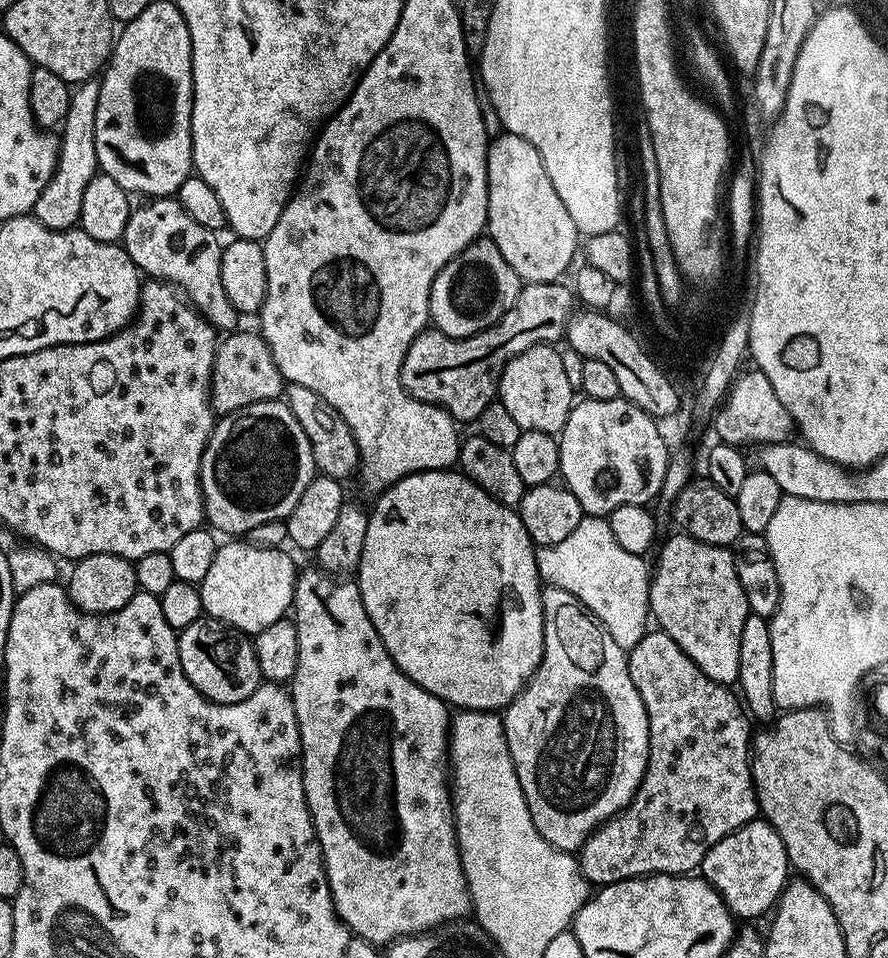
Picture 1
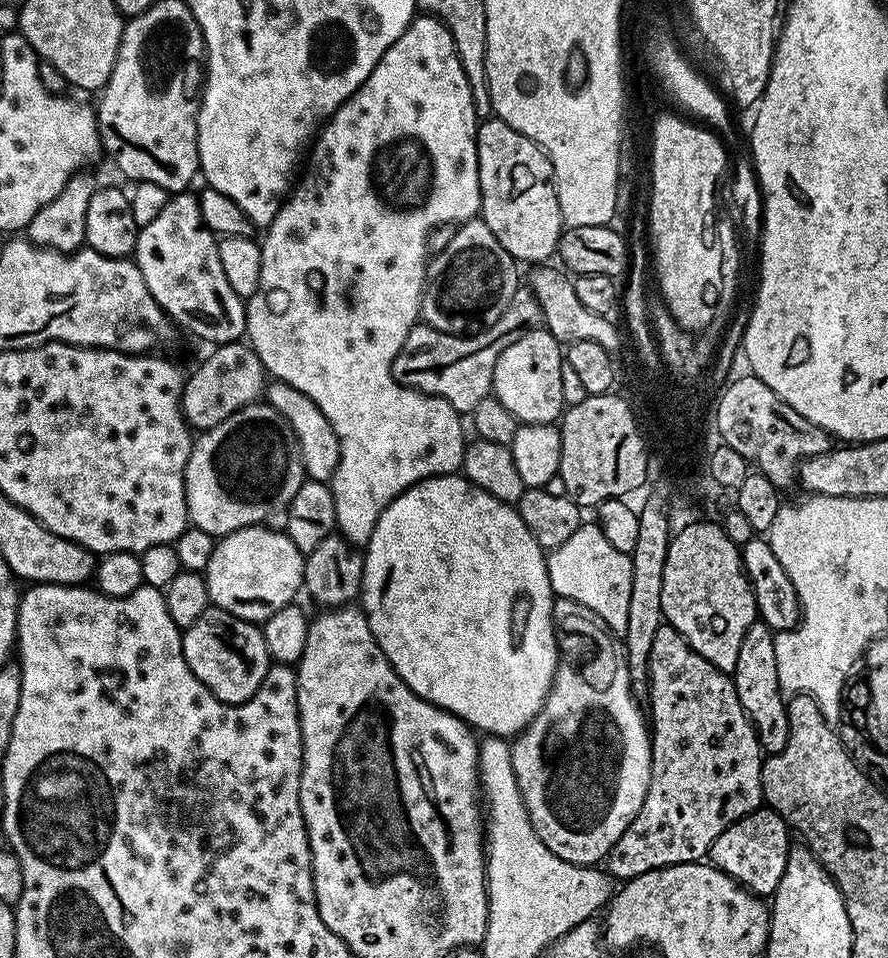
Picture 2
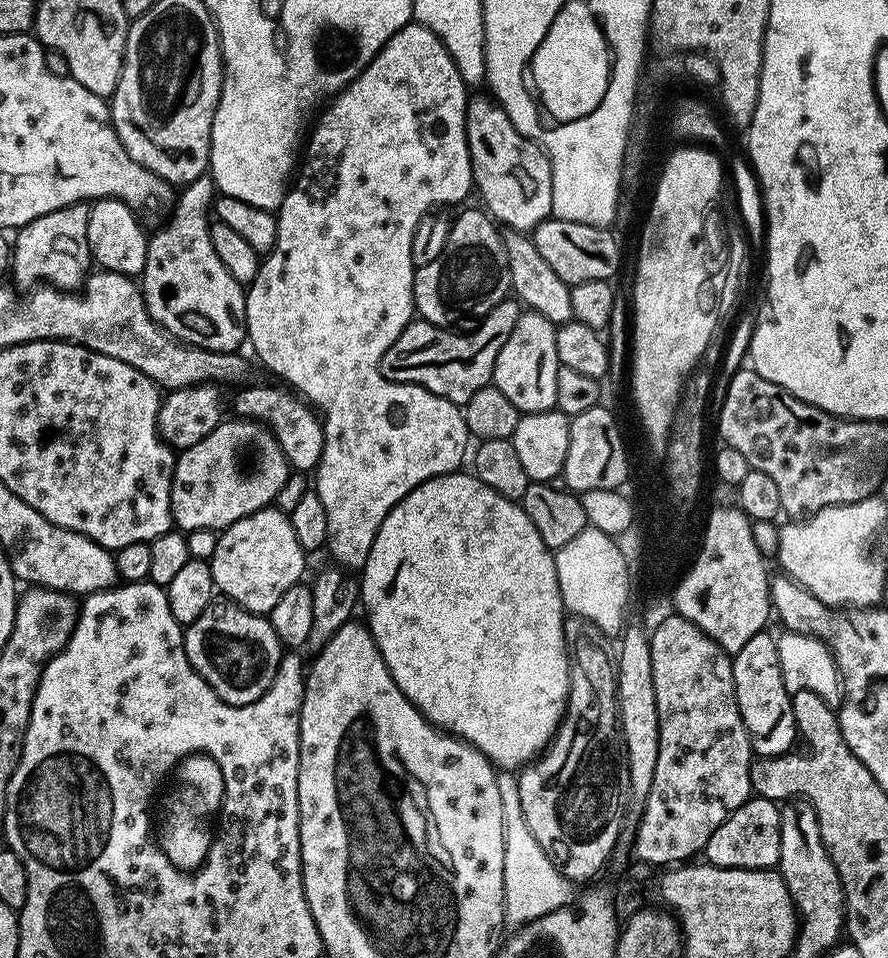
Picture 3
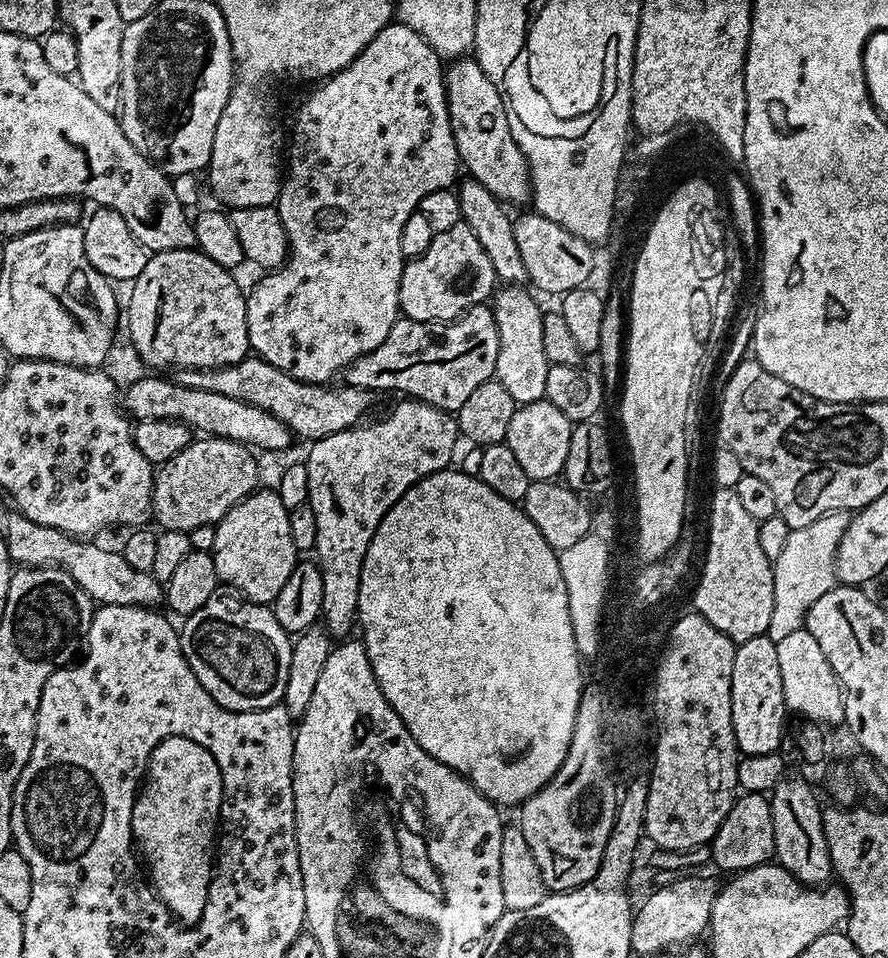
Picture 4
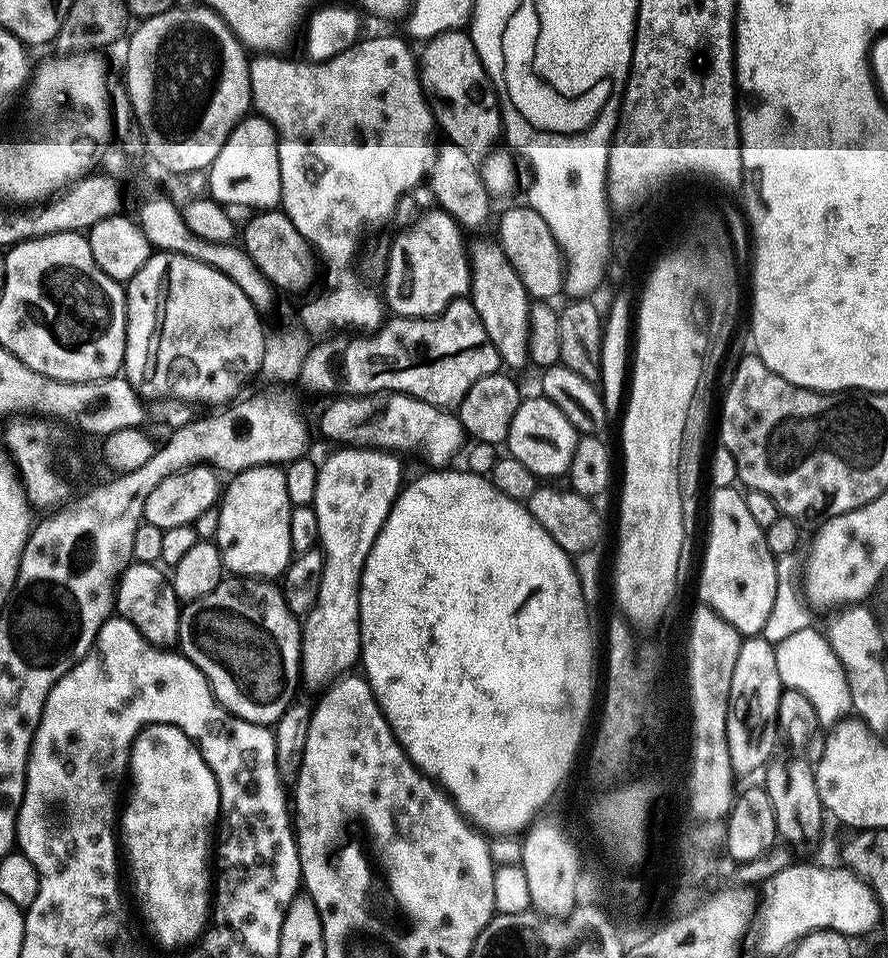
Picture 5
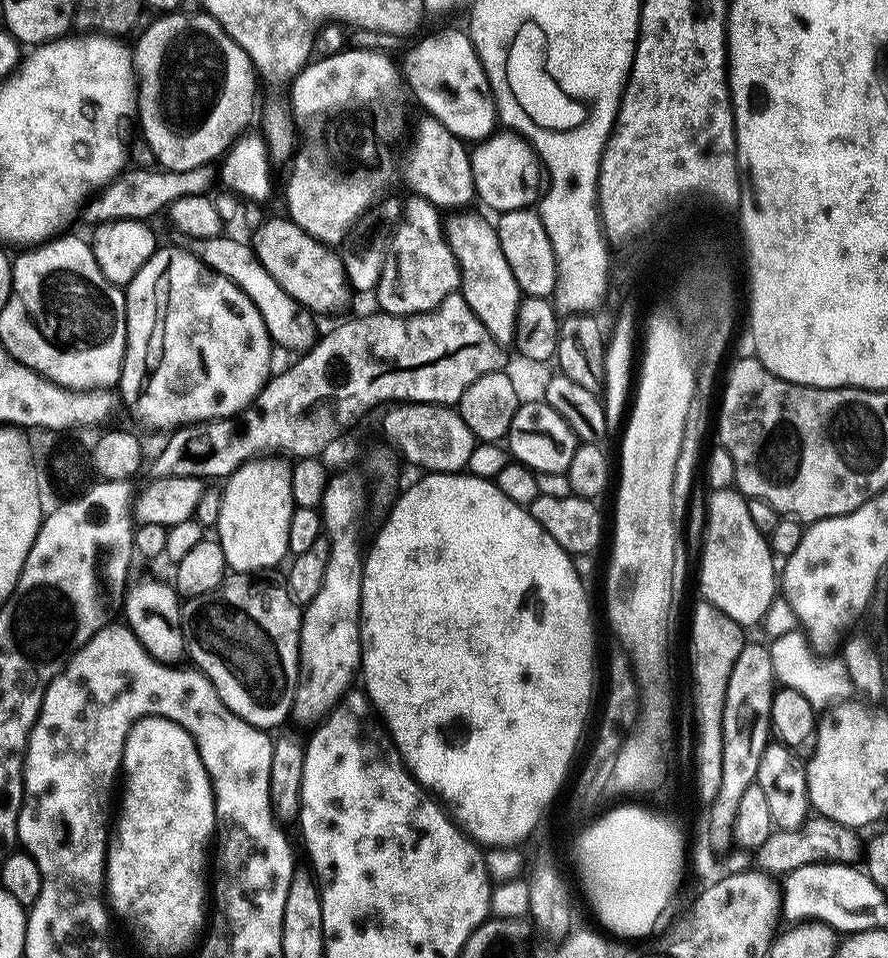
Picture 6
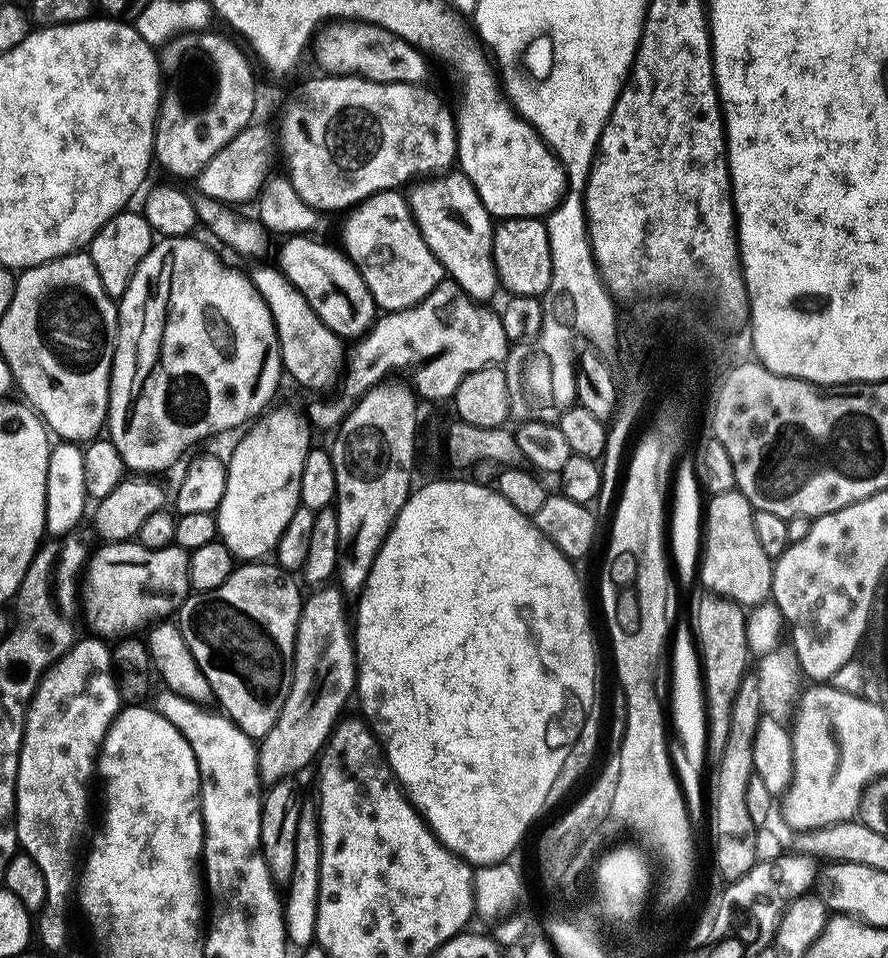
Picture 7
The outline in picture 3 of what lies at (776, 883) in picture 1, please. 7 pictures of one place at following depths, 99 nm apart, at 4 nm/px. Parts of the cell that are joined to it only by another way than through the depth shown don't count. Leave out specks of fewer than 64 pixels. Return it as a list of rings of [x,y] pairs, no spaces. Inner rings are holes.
[[[750,798],[714,834],[710,834],[702,856],[707,863],[719,868],[762,868],[772,870],[780,862],[780,808],[777,801]]]

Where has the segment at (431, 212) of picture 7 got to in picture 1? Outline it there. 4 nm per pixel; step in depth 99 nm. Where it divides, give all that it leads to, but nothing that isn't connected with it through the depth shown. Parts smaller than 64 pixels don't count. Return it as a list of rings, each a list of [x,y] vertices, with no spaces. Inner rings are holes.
[[[535,344],[530,350],[522,350],[506,366],[500,375],[498,400],[510,410],[514,422],[521,430],[558,434],[566,426],[566,418],[574,403],[574,389],[566,378],[560,352],[551,344]]]

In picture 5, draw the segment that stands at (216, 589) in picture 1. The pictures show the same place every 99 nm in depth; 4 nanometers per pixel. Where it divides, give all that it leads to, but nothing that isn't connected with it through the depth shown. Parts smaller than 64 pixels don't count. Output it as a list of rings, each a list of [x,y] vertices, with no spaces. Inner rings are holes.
[[[280,466],[246,468],[227,481],[218,504],[218,530],[215,545],[222,554],[225,569],[241,578],[280,578],[294,555],[290,542],[290,514],[294,505],[287,494],[285,469]]]

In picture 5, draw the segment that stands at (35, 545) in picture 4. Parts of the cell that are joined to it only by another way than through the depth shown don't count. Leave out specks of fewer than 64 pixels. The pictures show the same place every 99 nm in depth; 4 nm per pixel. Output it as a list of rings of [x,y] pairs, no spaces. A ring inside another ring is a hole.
[[[129,563],[119,573],[115,585],[115,611],[129,620],[152,644],[172,646],[180,638],[180,599],[174,594],[172,581],[163,567],[156,564]]]

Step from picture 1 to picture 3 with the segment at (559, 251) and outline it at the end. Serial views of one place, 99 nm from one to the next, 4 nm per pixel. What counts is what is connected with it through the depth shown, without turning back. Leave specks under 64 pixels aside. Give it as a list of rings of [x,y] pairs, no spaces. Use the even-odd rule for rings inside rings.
[[[473,95],[469,99],[466,138],[475,191],[480,191],[483,207],[497,225],[528,234],[552,216],[552,164],[548,153],[518,134],[506,110],[491,95]]]

